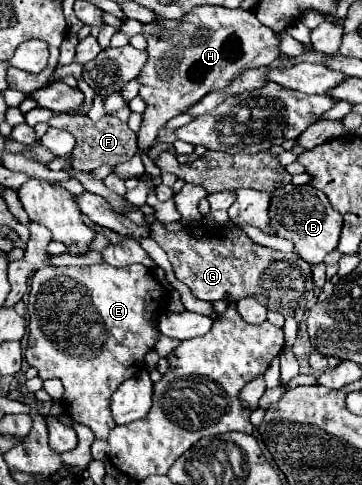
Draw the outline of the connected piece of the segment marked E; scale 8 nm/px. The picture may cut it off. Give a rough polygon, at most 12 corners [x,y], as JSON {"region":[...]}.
{"region":[[144,265],[40,267],[26,361],[106,439],[168,293]]}

